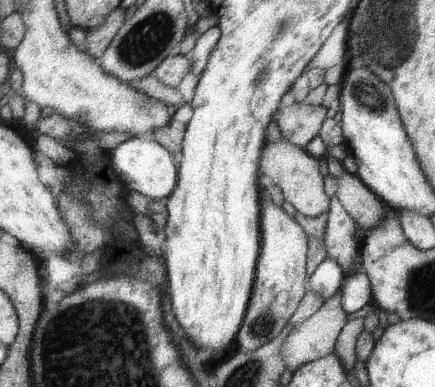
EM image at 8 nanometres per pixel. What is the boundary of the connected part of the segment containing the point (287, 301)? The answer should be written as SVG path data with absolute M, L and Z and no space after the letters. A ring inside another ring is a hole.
M267 187L261 204L264 204L264 216L260 216L259 228L264 244L260 244L260 268L256 268L252 308L248 308L248 316L244 315L244 328L240 328L237 336L237 348L246 352L255 351L287 329L306 294L308 282L306 230L273 201Z

